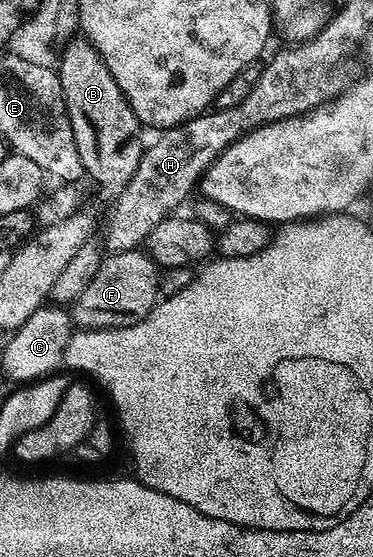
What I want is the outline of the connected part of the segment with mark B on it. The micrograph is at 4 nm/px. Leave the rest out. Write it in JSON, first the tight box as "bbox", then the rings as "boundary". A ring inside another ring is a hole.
{"bbox":[56,35,144,199],"boundary":[[[76,35],[61,48],[56,70],[85,174],[101,188],[104,196],[114,199],[140,169],[144,145],[132,140],[140,131],[137,116],[105,61],[86,37]]]}

